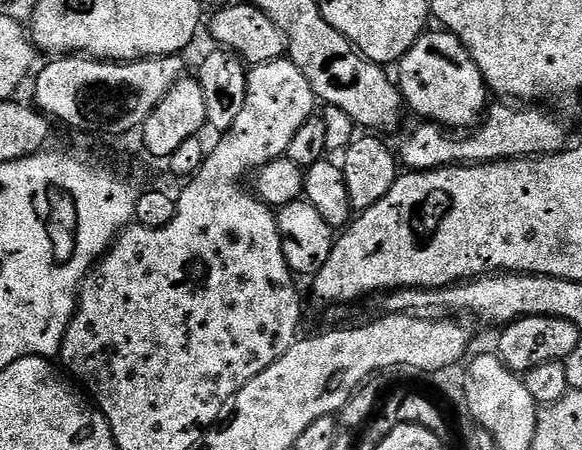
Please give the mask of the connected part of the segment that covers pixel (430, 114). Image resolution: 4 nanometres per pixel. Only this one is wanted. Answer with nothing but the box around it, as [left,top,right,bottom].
[397,29,489,129]

